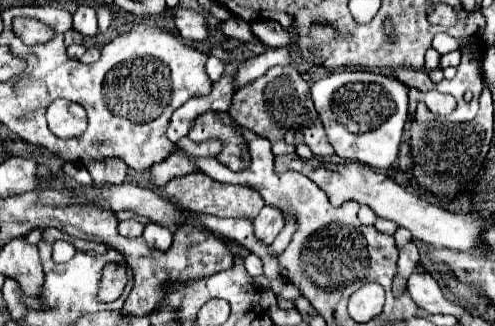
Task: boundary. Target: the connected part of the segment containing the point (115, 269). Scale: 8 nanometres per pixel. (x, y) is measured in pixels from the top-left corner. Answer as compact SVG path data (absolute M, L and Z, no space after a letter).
M114 262L108 263L103 269L101 286L99 286L99 300L111 302L121 296L121 290L125 288L127 273L125 267Z

